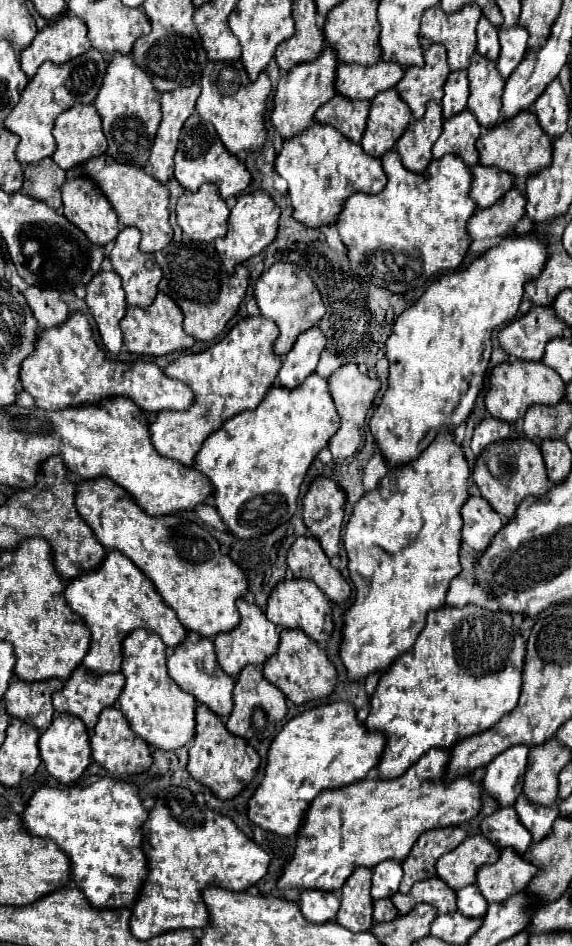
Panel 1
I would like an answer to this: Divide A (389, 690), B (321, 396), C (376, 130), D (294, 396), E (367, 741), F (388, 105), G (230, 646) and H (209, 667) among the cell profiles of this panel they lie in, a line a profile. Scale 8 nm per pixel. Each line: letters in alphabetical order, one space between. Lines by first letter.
A
B D
C F
E
G
H

